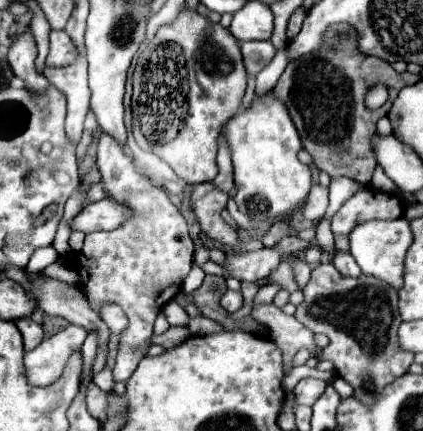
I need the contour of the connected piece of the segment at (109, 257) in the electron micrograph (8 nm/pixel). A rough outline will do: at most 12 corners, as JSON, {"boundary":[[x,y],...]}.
{"boundary":[[102,131],[108,197],[136,217],[85,236],[76,287],[130,319],[114,383],[146,355],[194,243],[168,193]]}

